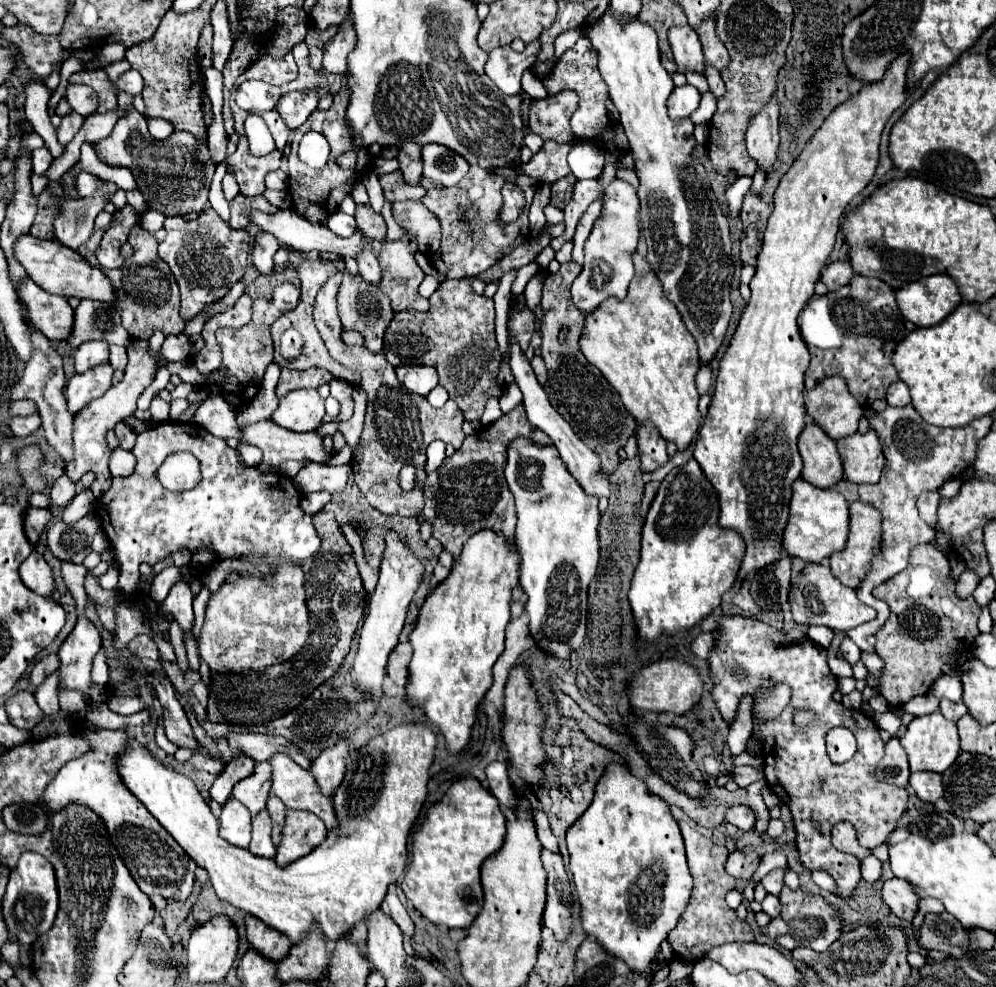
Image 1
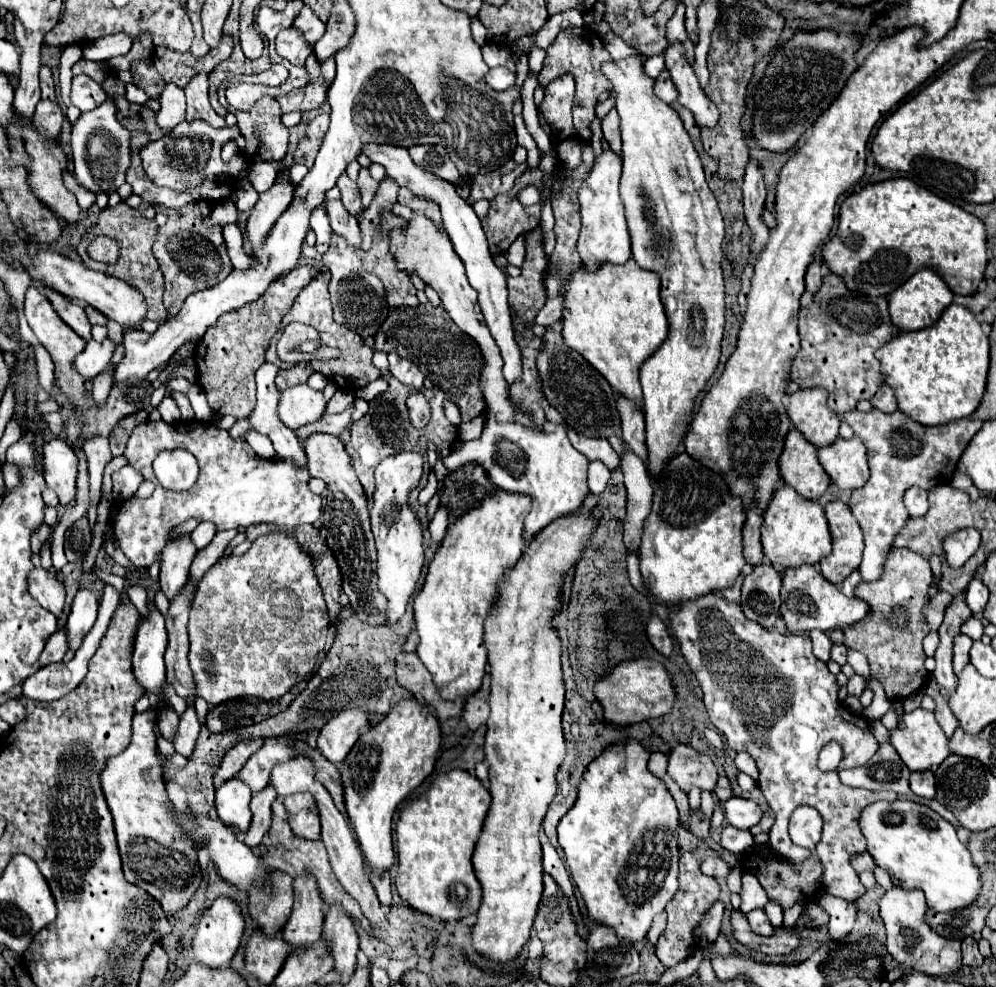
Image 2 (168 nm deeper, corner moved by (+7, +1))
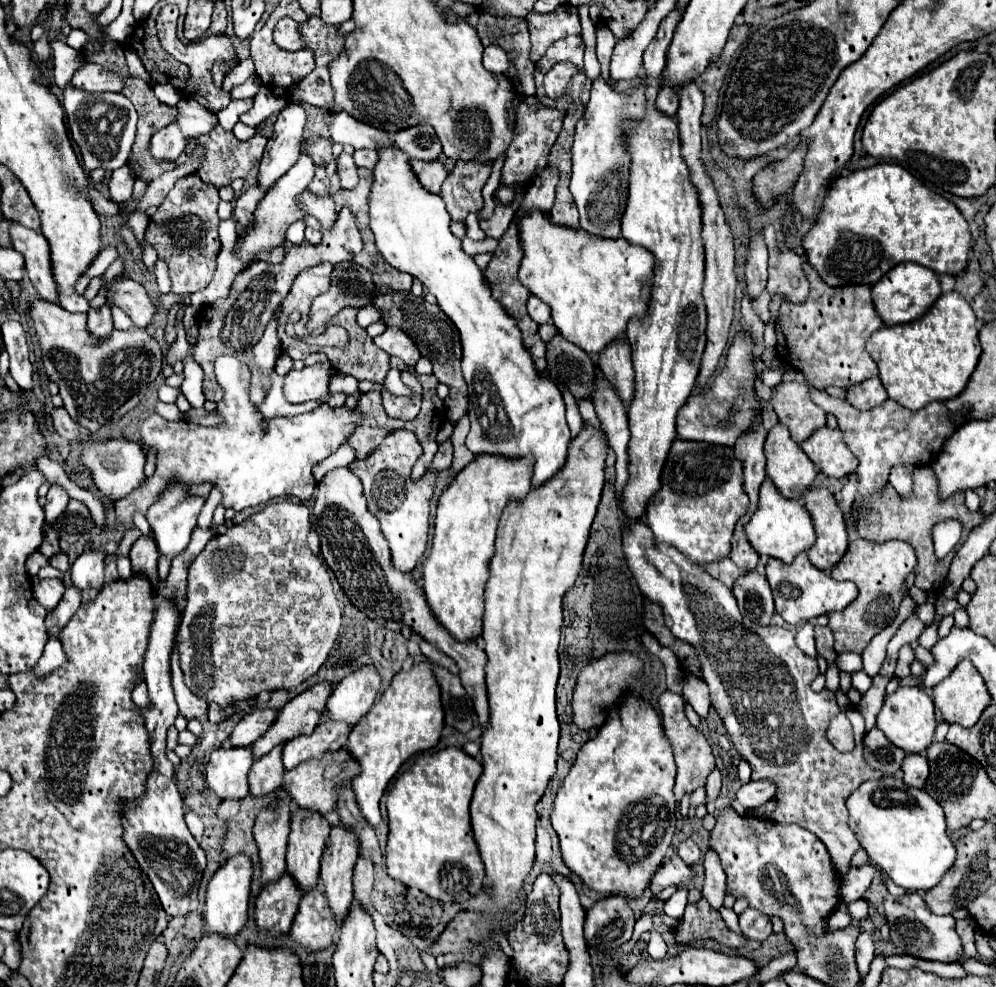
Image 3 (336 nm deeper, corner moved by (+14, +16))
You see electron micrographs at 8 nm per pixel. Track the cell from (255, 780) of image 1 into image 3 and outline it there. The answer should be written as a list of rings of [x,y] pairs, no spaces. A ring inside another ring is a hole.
[[[320,682],[298,696],[294,696],[282,710],[278,720],[270,726],[270,730],[252,744],[254,758],[264,756],[274,746],[288,742],[302,734],[312,734],[318,726],[320,716],[326,712],[328,696],[332,694],[332,682]]]

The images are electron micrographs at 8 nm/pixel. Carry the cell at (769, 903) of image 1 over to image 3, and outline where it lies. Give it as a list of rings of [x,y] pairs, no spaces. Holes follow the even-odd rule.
[[[746,908],[744,914],[740,914],[740,928],[748,940],[758,940],[758,942],[764,942],[772,934],[770,918],[752,908]]]

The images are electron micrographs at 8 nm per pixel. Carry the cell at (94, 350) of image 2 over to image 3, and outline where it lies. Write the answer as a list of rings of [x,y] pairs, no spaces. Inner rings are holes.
[[[104,304],[102,308],[90,308],[88,310],[88,330],[96,336],[96,338],[106,338],[112,330],[112,314],[110,314],[110,306]]]

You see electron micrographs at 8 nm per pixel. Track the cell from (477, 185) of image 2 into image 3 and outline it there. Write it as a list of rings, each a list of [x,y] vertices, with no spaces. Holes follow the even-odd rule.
[[[456,162],[454,164],[454,168],[450,170],[450,174],[444,180],[442,190],[440,190],[440,196],[446,204],[446,210],[452,216],[452,220],[466,220],[468,210],[478,212],[482,208],[482,188],[490,176],[490,170],[492,170],[492,164],[488,164],[488,166],[482,166],[480,162]]]

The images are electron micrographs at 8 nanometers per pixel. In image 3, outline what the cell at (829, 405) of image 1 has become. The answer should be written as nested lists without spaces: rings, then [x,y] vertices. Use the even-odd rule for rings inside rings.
[[[782,382],[772,390],[770,402],[778,422],[788,426],[792,440],[798,440],[798,444],[826,424],[826,414],[810,400],[806,384]]]

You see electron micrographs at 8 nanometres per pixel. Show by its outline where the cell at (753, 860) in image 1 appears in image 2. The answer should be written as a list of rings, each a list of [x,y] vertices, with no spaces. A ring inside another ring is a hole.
[[[707,857],[703,863],[701,863],[701,871],[705,873],[705,875],[711,875],[711,877],[715,877],[715,879],[719,879],[719,877],[729,877],[729,873],[731,873],[731,865],[729,863],[725,863],[721,857]]]

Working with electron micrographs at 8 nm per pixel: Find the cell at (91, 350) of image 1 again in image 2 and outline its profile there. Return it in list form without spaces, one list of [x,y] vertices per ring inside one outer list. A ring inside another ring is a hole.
[[[45,289],[43,293],[45,293],[47,299],[51,301],[51,305],[55,307],[55,311],[59,313],[59,317],[61,317],[77,335],[81,335],[81,339],[85,339],[85,341],[89,343],[89,341],[93,339],[93,337],[91,337],[91,323],[89,323],[87,315],[85,315],[83,307],[71,303],[67,297],[59,295],[59,293],[53,291],[53,289]]]

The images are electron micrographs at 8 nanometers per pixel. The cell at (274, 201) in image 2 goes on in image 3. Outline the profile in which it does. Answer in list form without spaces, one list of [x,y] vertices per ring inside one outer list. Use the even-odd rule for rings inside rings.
[[[288,100],[274,122],[274,134],[270,136],[260,168],[258,182],[264,190],[270,190],[280,176],[284,176],[298,160],[300,146],[304,142],[306,112],[302,104]]]

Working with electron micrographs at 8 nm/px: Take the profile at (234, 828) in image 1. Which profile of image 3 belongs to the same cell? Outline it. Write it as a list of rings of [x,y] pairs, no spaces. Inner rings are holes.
[[[216,748],[206,766],[208,786],[222,800],[248,796],[248,772],[252,762],[252,748]]]

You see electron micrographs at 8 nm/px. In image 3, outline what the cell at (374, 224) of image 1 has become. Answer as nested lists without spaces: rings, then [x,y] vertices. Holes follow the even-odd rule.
[[[320,138],[320,140],[316,140],[316,142],[310,142],[310,144],[306,146],[304,154],[312,156],[314,164],[328,164],[328,162],[332,160],[330,146],[332,146],[332,142],[330,142],[330,140],[326,140],[326,138]]]

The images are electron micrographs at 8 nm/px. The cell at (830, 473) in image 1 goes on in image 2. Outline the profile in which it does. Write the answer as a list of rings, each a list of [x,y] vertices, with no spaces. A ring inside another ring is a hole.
[[[791,429],[785,439],[785,449],[779,457],[779,471],[781,479],[807,499],[819,499],[831,483],[819,463],[815,445],[809,443],[797,429]]]

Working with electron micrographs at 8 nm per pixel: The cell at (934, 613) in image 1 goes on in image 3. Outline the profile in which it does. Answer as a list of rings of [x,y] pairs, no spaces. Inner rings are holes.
[[[854,538],[840,558],[840,562],[830,570],[830,576],[836,580],[852,580],[858,586],[858,598],[850,602],[842,612],[828,614],[830,630],[834,632],[834,648],[838,654],[856,652],[862,654],[866,644],[882,632],[894,618],[896,610],[906,596],[904,580],[916,566],[914,548],[902,540],[890,542],[868,542],[864,538]]]

